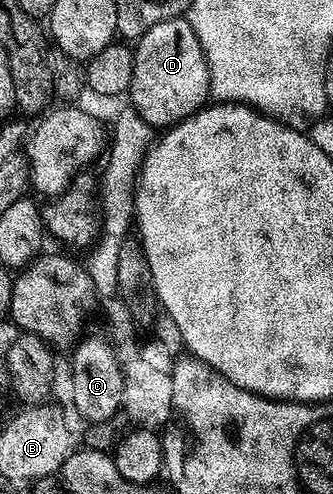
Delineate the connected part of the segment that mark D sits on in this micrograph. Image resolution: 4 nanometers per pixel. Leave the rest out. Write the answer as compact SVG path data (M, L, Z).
M179 17L152 25L152 29L137 40L133 52L128 103L152 128L169 129L181 123L202 110L211 98L210 70L200 49L200 41L196 33L192 33L189 18Z

